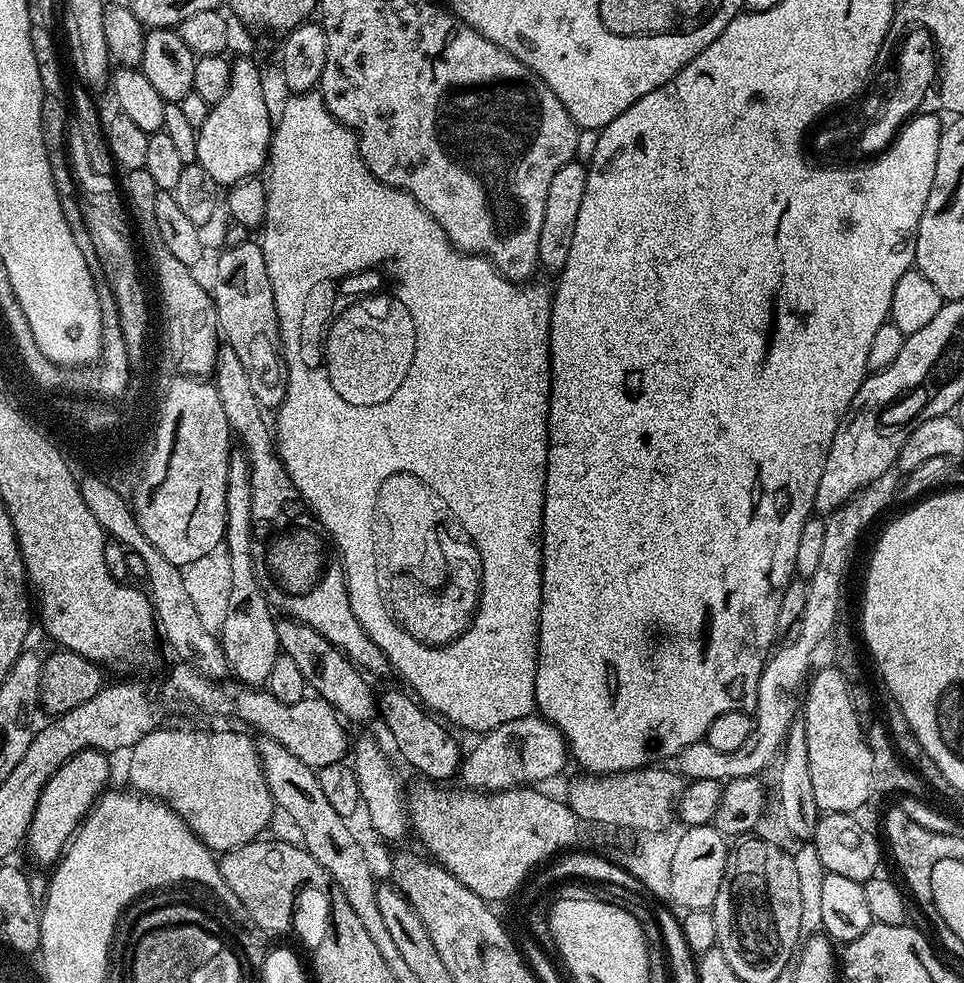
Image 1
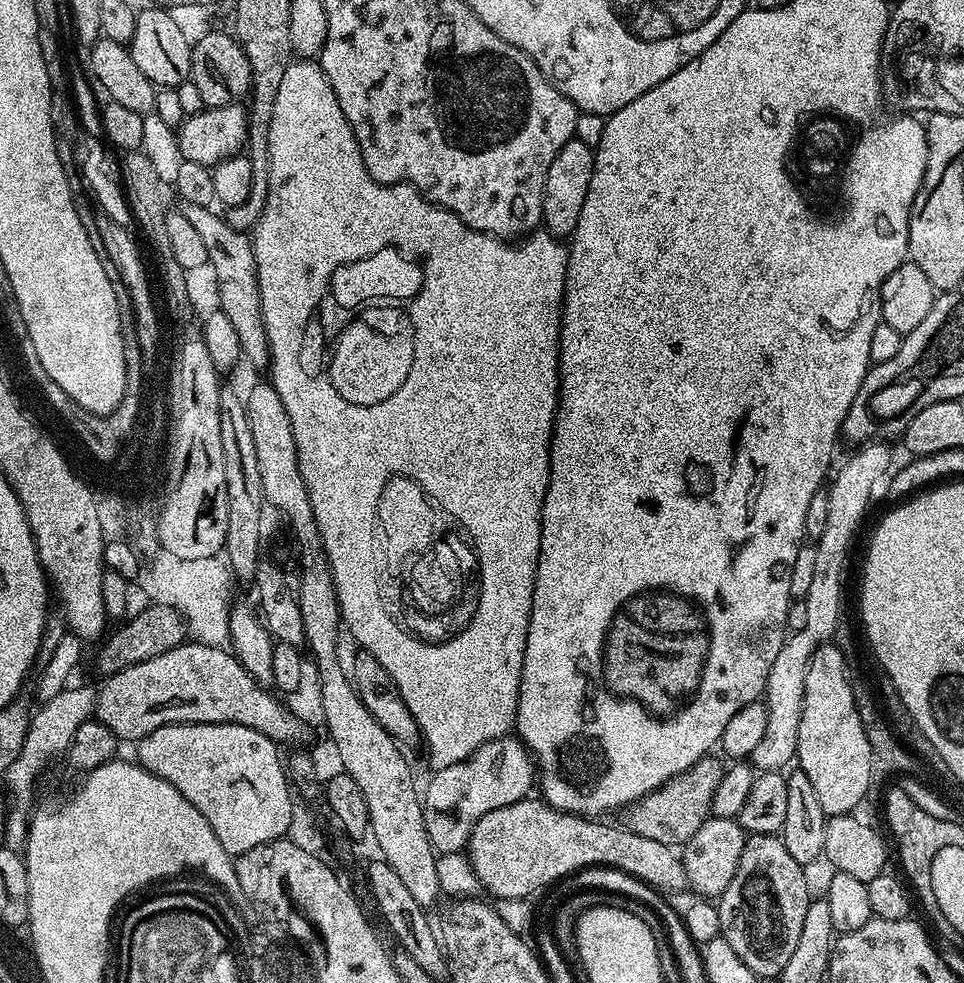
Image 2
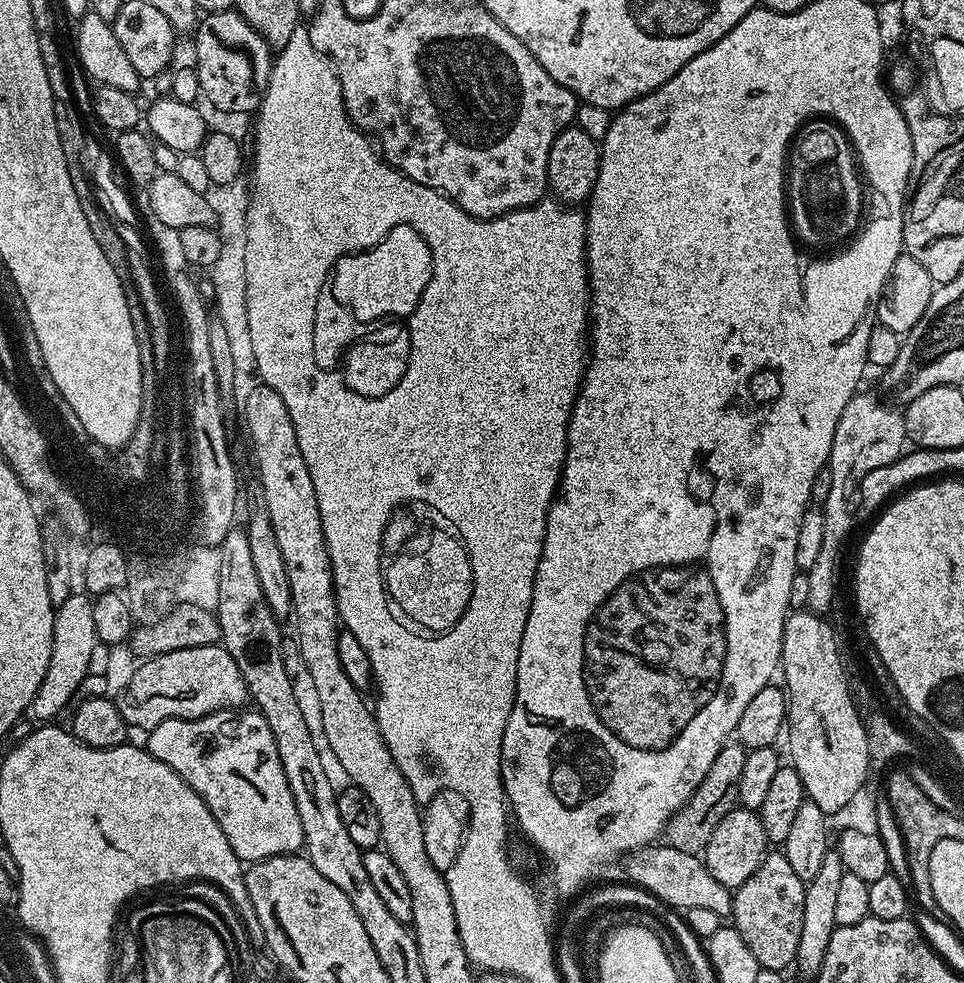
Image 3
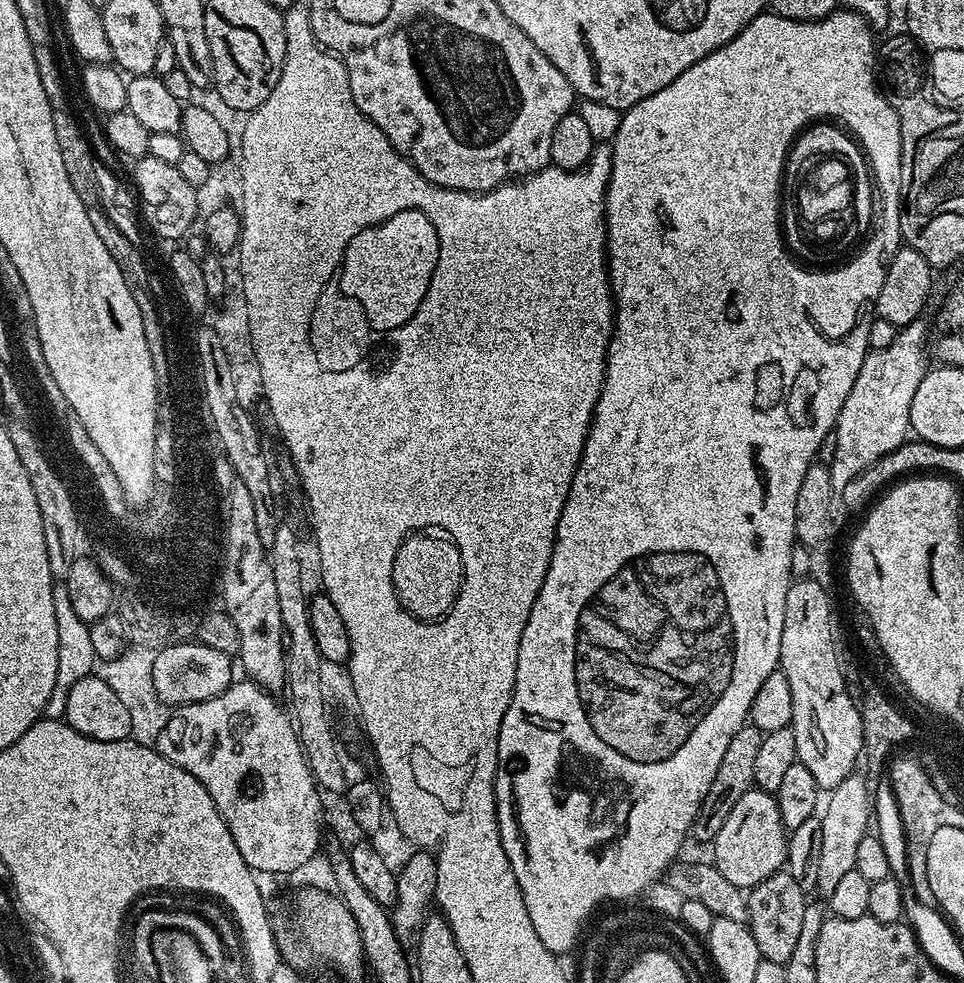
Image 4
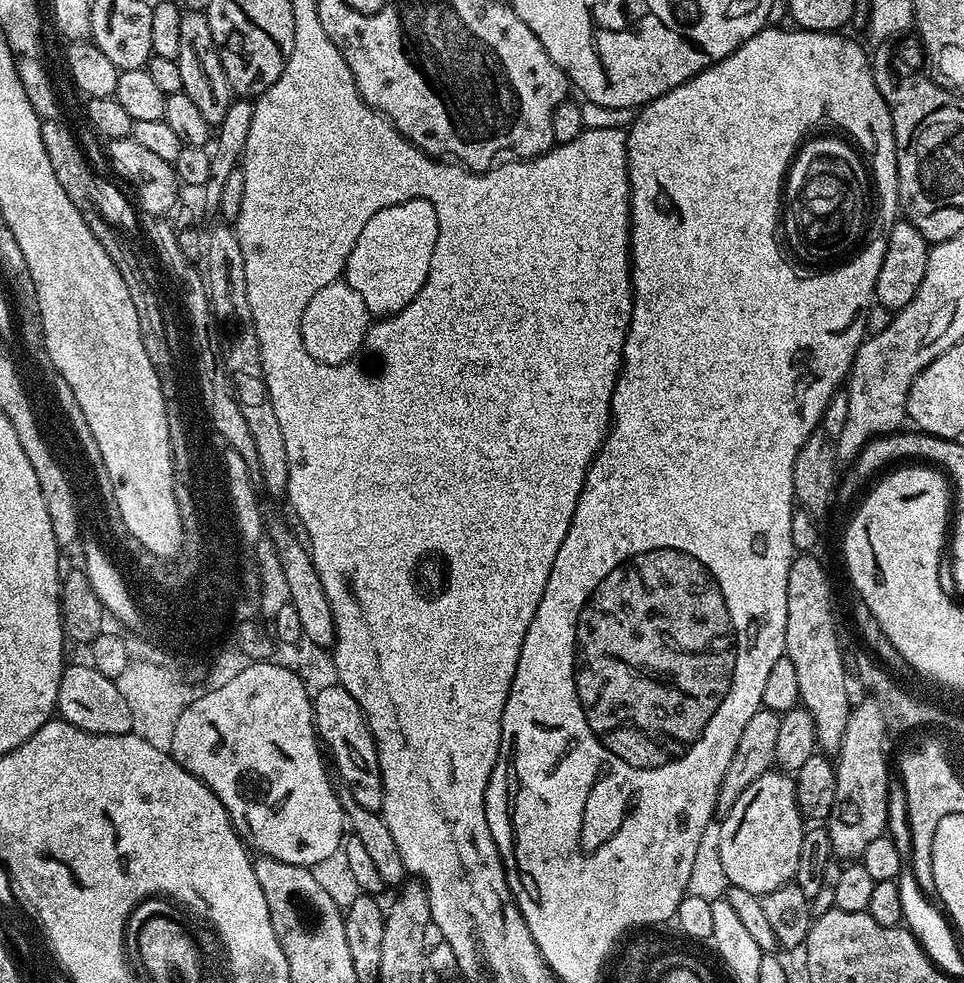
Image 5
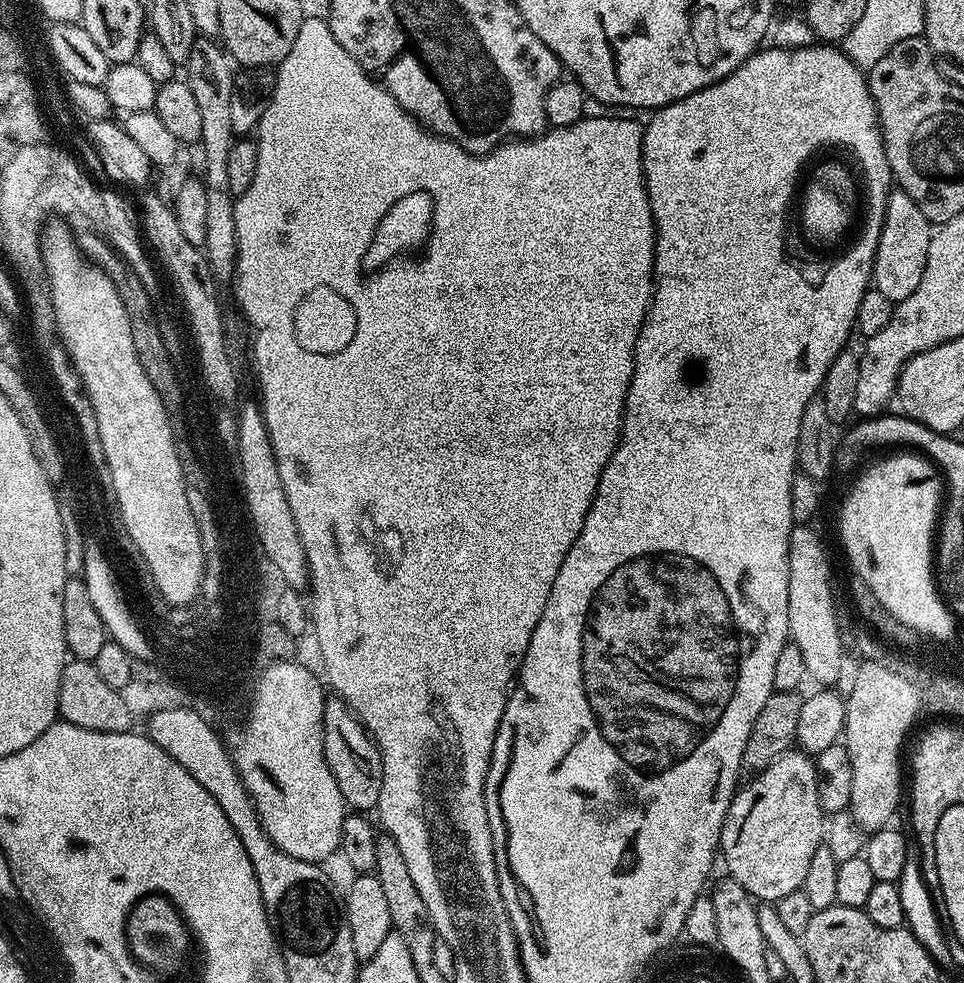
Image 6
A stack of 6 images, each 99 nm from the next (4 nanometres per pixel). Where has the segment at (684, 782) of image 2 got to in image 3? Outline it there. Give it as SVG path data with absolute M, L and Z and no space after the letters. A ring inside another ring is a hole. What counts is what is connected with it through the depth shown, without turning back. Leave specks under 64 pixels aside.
M729 742L722 746L710 770L706 770L704 781L690 794L688 801L669 818L668 827L662 833L669 848L682 850L686 854L703 853L710 834L714 832L714 826L718 826L718 822L722 822L725 814L732 811L737 803L740 778L747 757L748 752L739 742Z

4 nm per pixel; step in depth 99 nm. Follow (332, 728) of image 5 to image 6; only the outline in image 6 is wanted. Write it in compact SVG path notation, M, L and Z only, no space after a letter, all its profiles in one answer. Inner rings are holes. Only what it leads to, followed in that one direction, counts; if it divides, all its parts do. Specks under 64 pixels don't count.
M335 694L329 695L324 701L322 726L326 762L334 774L334 782L338 782L338 790L342 790L345 805L360 814L371 813L382 794L384 777L382 758L375 740L368 735L368 729L361 724L347 702Z

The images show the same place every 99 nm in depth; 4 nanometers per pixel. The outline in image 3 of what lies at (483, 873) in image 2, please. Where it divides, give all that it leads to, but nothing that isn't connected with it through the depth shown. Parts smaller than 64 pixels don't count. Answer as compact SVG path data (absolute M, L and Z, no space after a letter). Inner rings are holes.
M660 842L655 846L639 848L627 857L628 876L632 884L644 888L650 895L657 896L663 904L672 910L687 910L698 906L710 910L722 918L732 915L733 889L722 886L714 874L710 874L703 859L697 854L686 854L682 850L669 848Z

